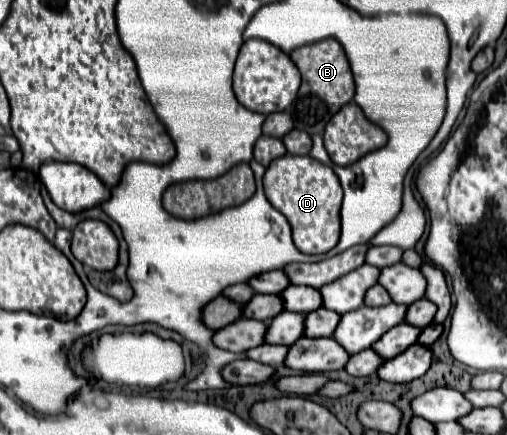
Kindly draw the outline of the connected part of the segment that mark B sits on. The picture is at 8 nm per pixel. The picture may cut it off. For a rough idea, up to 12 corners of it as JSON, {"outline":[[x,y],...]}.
{"outline":[[335,38],[295,48],[301,88],[295,128],[323,134],[353,100],[349,60]]}

